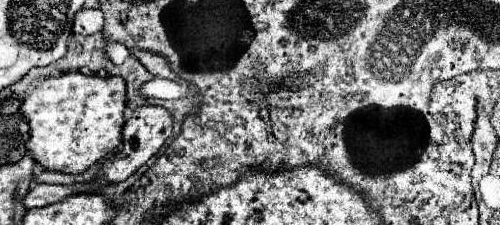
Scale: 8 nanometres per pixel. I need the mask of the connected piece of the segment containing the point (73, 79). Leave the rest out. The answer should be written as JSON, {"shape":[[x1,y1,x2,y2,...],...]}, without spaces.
{"shape":[[80,71,48,77,22,101,22,113,30,123,30,139,26,147,48,171,84,173,98,161,112,157,120,147,124,109,126,83,122,77,84,75]]}

